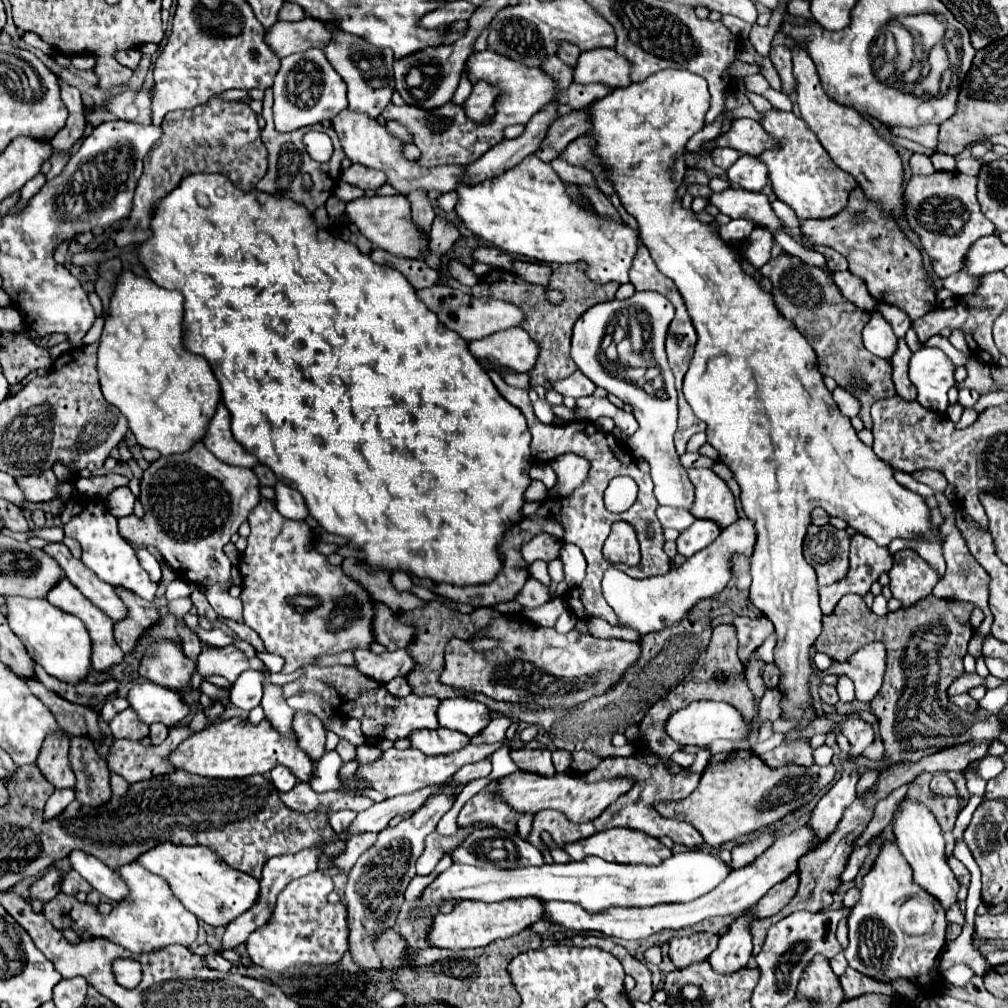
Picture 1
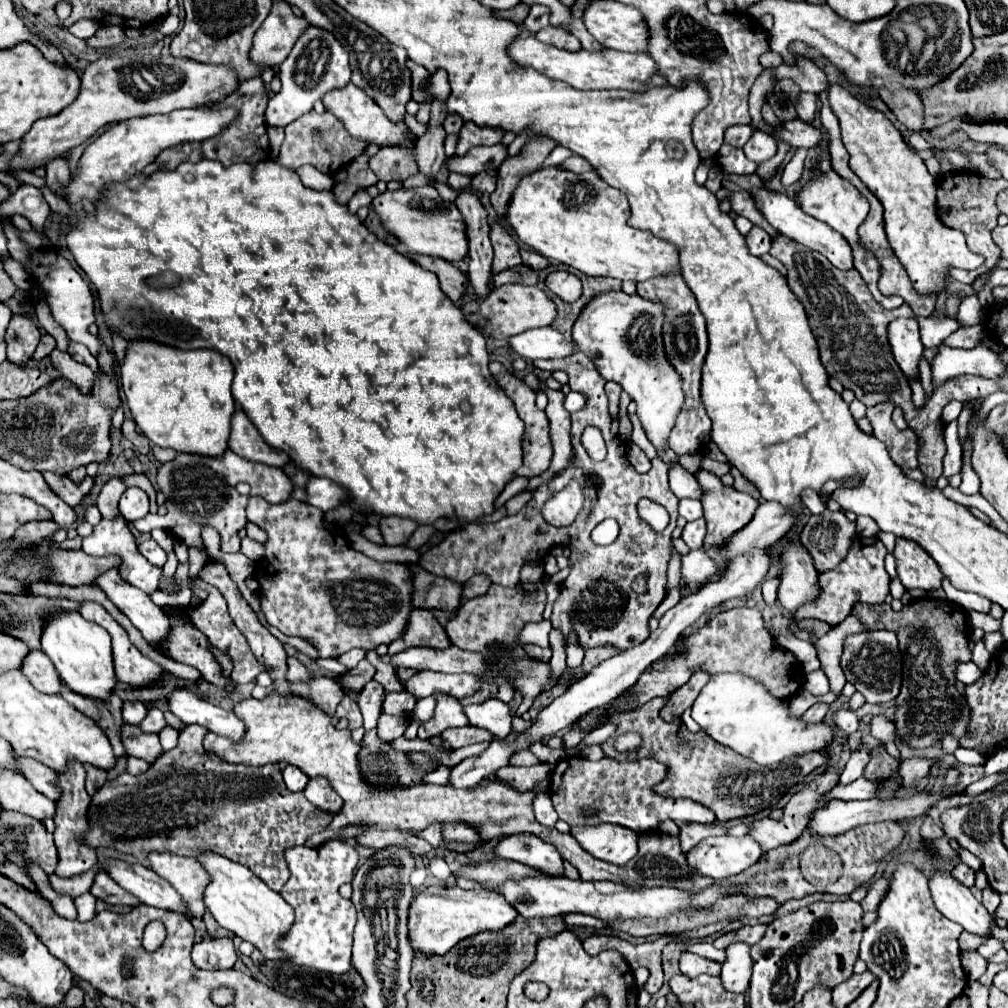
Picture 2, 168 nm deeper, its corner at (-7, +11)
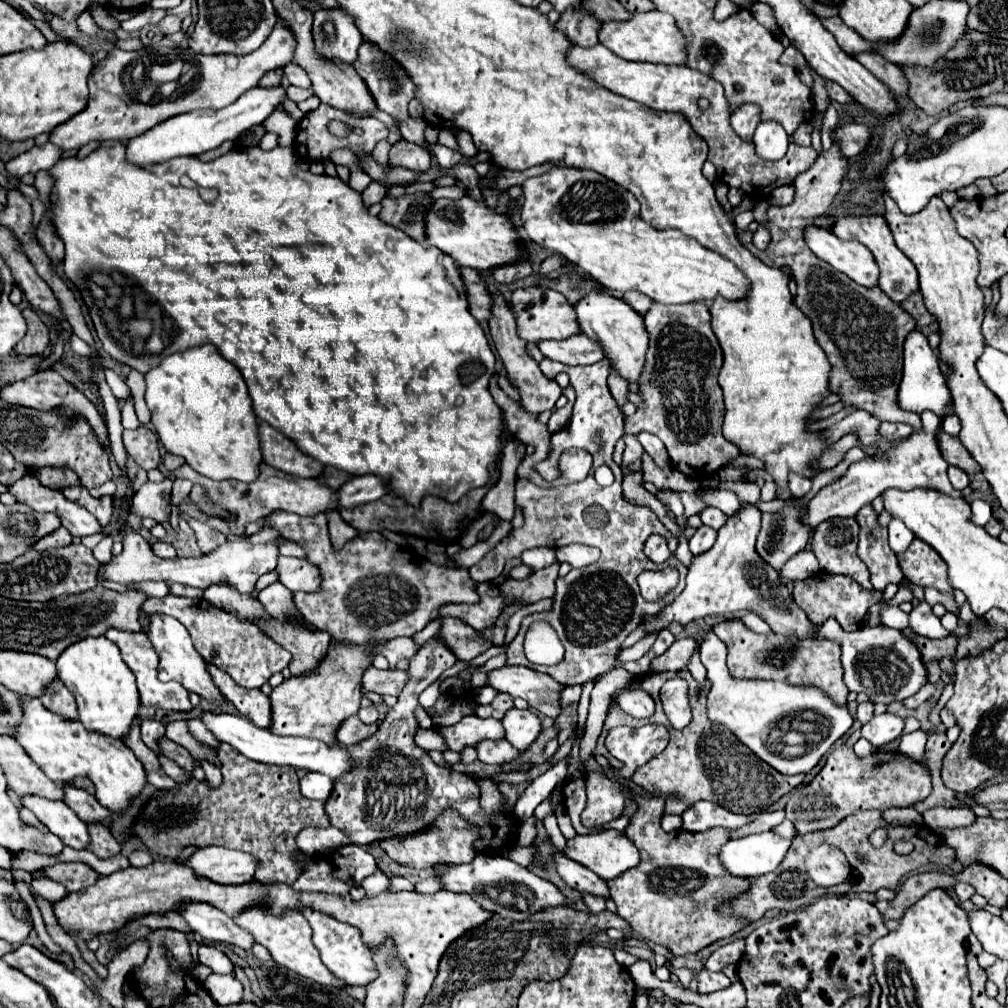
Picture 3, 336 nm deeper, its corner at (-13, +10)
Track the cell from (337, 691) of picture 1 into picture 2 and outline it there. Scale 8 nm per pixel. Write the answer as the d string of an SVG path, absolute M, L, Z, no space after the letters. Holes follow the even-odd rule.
M436 696L436 716L426 722L424 726L420 726L418 730L418 738L428 740L434 736L440 736L444 730L448 728L456 728L456 726L470 726L464 708L460 706L458 700L454 700L454 696Z

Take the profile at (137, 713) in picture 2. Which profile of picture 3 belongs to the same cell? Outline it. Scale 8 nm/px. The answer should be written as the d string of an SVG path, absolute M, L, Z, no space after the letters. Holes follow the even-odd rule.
M142 719L140 721L140 731L142 731L142 741L158 753L158 745L156 739L160 739L164 735L164 725L158 719Z

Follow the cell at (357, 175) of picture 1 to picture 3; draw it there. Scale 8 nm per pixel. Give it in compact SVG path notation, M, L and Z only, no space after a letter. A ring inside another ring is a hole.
M402 139L402 141L394 143L390 149L388 165L392 165L392 167L402 167L402 169L408 169L408 171L414 171L420 175L430 169L430 163L432 163L432 155L416 143L408 143Z

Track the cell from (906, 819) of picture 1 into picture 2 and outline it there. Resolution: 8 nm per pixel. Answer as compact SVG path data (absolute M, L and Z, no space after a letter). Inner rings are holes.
M934 874L930 878L930 890L936 908L958 922L966 932L978 936L992 936L994 916L972 896L970 888L962 886L950 874Z

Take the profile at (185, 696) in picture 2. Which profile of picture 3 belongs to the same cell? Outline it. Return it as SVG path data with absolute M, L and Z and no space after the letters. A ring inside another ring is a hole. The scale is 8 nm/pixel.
M204 711L204 713L200 713L200 719L214 733L214 737L218 741L232 745L234 749L238 749L240 753L244 753L244 757L248 757L252 761L270 763L270 765L292 765L296 769L306 769L306 771L320 771L320 773L326 773L330 779L336 779L344 771L350 769L350 757L346 753L346 747L342 747L342 745L328 747L316 739L280 737L280 735L268 733L268 729L256 727L252 721L248 721L248 717L242 717L236 713Z

